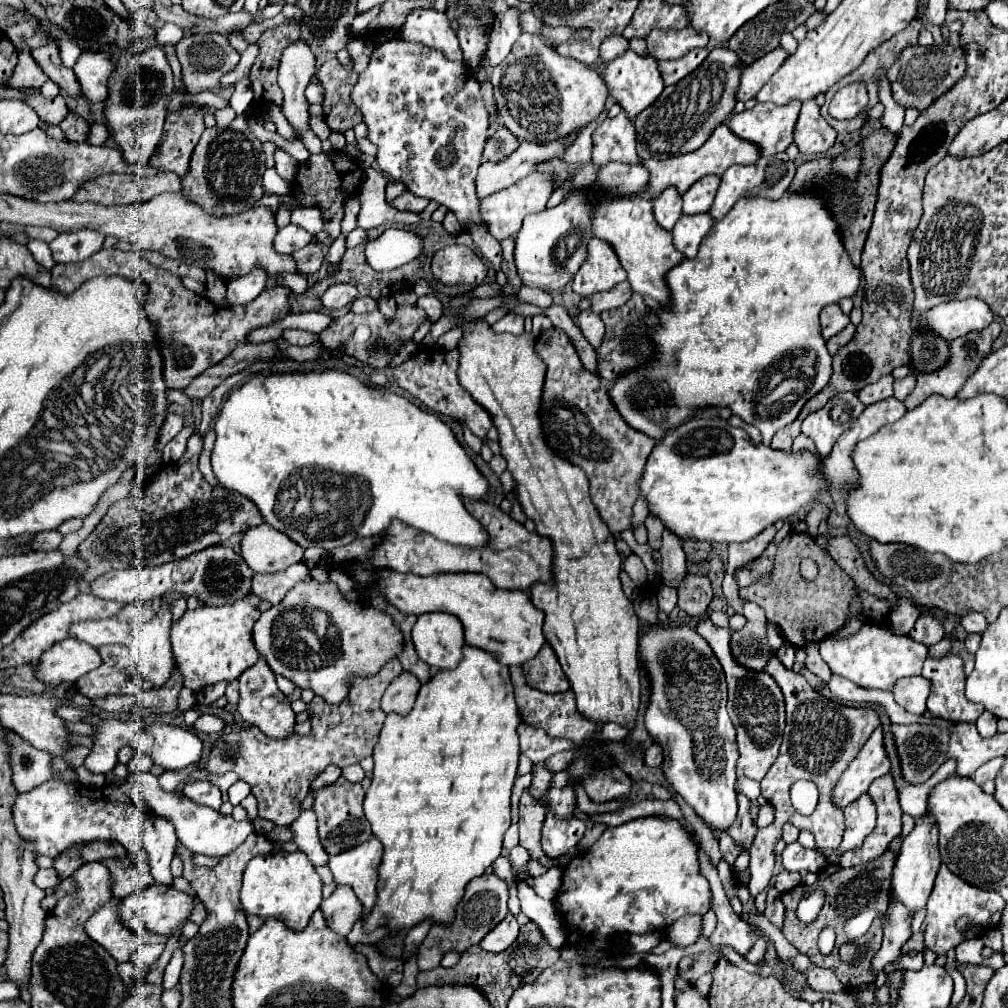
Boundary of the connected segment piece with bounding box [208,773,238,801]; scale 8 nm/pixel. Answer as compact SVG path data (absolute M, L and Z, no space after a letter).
M236 773L208 775L208 781L210 781L212 785L216 785L216 787L222 791L222 795L224 795L224 801L226 801L226 797L228 797L228 789L230 789L230 785L232 785L232 783L236 783L236 781L238 781L238 775L236 775Z

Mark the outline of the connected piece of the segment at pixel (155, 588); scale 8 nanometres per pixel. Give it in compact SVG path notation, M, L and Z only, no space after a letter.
M214 545L204 551L192 553L184 559L176 559L170 563L164 563L160 567L144 567L144 569L122 569L122 571L110 571L96 581L92 581L92 593L96 597L118 601L118 603L132 603L132 601L152 601L162 599L164 595L178 593L182 597L196 597L202 605L220 607L234 603L238 599L244 599L248 593L252 593L252 575L254 571L248 569L248 563L244 563L244 557L224 545Z

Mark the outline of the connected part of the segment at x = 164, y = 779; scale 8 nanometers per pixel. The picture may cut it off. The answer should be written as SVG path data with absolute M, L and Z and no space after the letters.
M197 763L192 764L192 767L186 767L186 769L182 769L182 771L164 771L160 777L158 777L158 783L160 783L160 787L164 789L164 791L176 791L178 789L178 785L180 785L180 781L186 777L186 775L190 775L198 769Z

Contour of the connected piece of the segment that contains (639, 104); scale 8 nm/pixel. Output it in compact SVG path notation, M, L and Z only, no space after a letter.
M626 49L620 57L612 59L606 67L604 81L608 85L610 95L622 105L622 109L628 113L628 117L636 117L640 111L644 111L648 105L652 105L658 95L664 91L664 79L660 79L658 59L652 59L650 53L638 55L632 49Z

